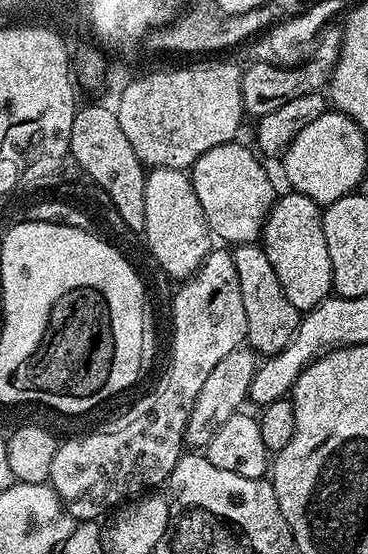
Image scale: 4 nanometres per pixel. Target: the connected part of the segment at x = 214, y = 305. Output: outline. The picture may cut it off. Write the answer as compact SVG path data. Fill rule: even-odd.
M214 248L207 255L207 259L203 259L203 263L194 271L193 276L184 278L180 282L180 285L181 290L173 297L173 350L169 353L169 370L158 379L157 386L146 397L139 398L114 425L109 425L106 429L97 429L94 433L87 434L86 437L69 437L66 441L62 440L55 451L55 459L51 459L51 475L49 476L48 484L52 486L54 492L61 498L66 511L78 522L92 521L95 515L97 515L93 513L103 512L105 505L113 505L112 507L120 506L122 503L128 502L130 499L144 494L146 491L156 490L168 482L171 471L175 471L175 463L183 456L181 440L187 437L189 416L193 413L195 399L199 399L199 390L203 388L203 383L207 380L207 375L211 375L212 369L227 355L231 355L231 351L240 349L246 344L247 311L243 311L243 295L239 292L239 271L235 271L235 259L228 248Z

